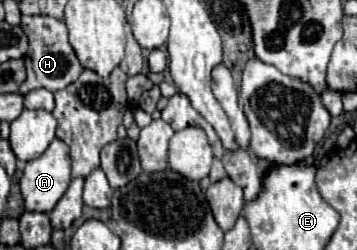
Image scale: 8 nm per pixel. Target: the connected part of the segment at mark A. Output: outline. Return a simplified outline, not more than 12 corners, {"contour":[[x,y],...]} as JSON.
{"contour":[[55,138],[27,162],[25,210],[49,214],[71,182],[69,148]]}

